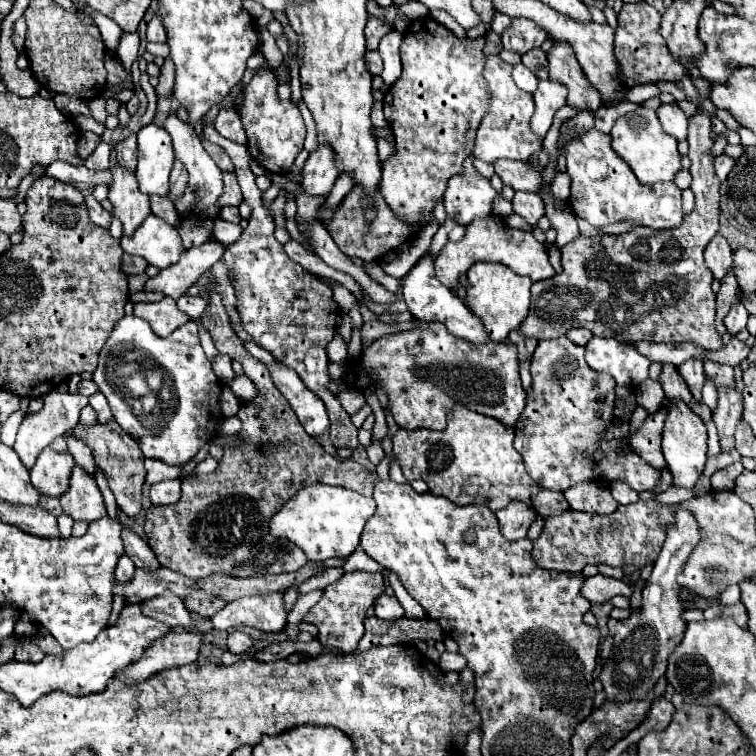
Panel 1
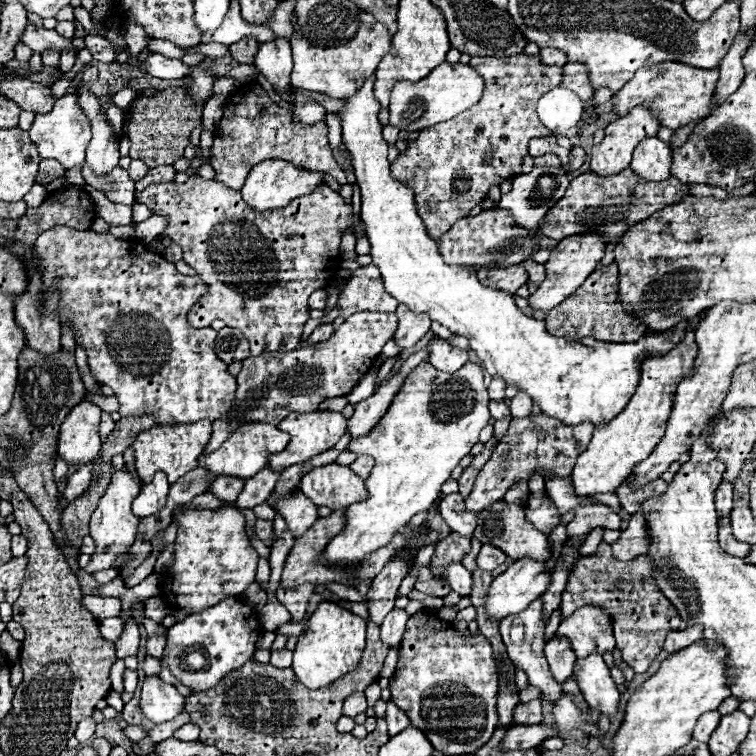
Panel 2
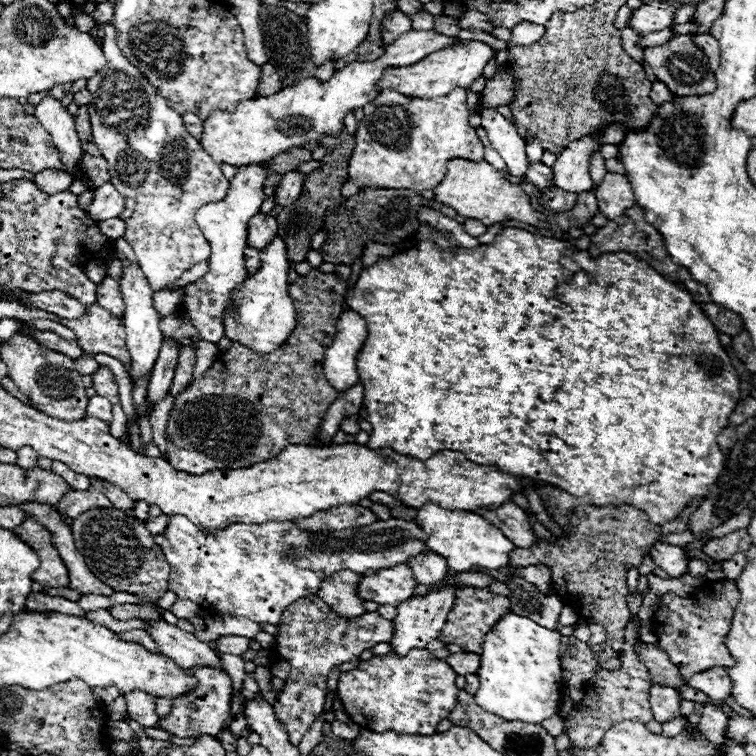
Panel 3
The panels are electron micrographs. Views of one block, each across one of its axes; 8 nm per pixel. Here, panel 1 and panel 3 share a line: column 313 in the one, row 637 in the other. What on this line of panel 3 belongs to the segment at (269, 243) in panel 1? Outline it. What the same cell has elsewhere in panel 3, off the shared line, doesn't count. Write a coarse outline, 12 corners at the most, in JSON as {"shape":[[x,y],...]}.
{"shape":[[316,598],[284,610],[272,660],[290,674],[274,712],[300,744],[328,676],[392,640],[378,612],[338,618]]}

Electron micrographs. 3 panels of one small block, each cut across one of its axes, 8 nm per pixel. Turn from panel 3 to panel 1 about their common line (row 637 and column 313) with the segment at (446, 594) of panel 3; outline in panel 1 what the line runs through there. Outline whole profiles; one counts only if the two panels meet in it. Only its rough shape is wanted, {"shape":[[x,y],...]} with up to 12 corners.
{"shape":[[272,364],[272,380],[312,438],[328,432],[324,402],[294,370]]}

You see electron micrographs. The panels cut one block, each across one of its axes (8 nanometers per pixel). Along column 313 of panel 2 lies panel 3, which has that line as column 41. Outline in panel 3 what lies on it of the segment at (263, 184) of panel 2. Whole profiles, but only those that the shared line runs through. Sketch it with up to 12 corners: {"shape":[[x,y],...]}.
{"shape":[[62,170],[34,174],[32,182],[46,194],[70,188],[72,176]]}

